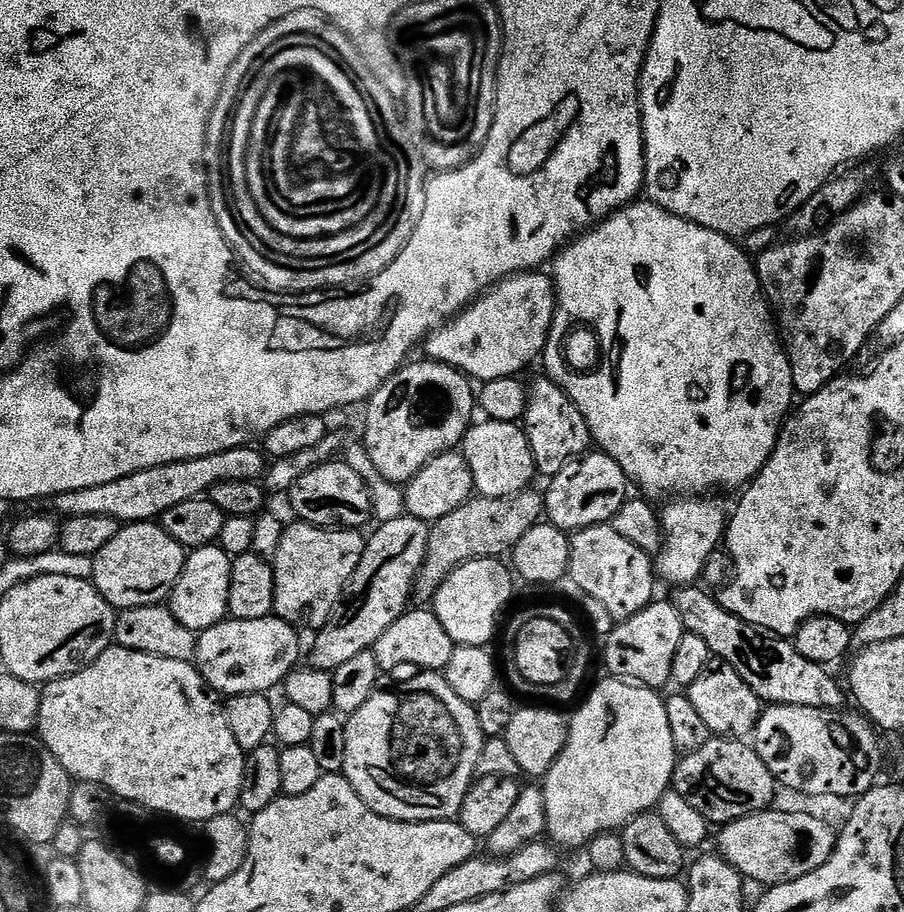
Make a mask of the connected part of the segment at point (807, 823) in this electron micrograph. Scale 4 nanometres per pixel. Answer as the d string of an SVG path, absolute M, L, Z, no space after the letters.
M755 812L733 824L723 825L723 857L732 863L745 881L757 880L763 886L794 882L822 866L836 849L837 829L820 816L808 812Z

